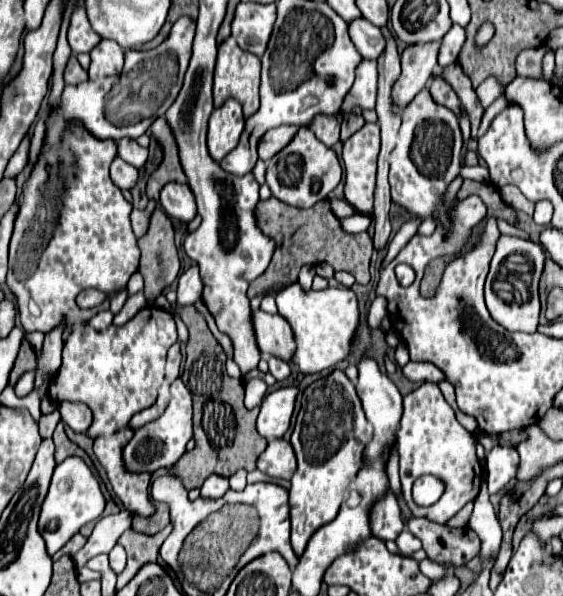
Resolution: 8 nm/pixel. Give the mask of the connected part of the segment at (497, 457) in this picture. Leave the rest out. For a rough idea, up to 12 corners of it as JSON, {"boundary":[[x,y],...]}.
{"boundary":[[494,447],[486,457],[488,491],[516,479],[516,447]]}

